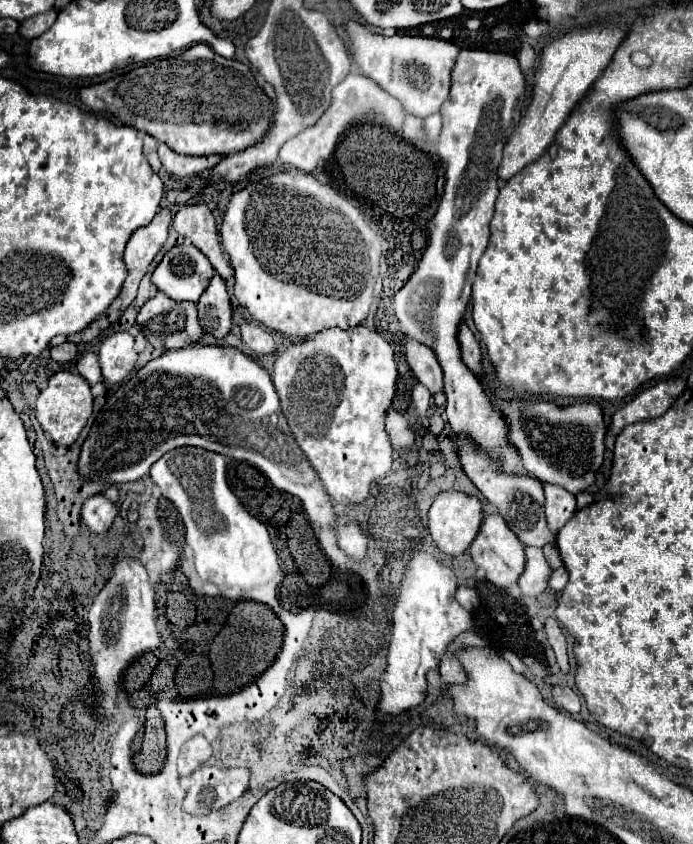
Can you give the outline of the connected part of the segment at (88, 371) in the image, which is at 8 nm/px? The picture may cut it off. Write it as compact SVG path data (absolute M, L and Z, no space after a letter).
M94 352L84 354L84 356L78 360L76 368L78 368L78 372L90 382L90 386L94 386L94 384L102 378L102 372L98 370L98 354L94 354Z

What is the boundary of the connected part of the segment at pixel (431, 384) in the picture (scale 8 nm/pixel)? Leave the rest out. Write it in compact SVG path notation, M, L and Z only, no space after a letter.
M406 338L406 360L416 374L416 378L430 390L430 394L444 392L442 390L442 368L438 366L438 358L434 358L434 350L430 346L422 346L422 342L414 342L414 338Z

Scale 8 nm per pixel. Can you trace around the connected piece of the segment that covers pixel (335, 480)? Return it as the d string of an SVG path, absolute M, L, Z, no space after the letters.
M386 282L376 284L370 314L362 324L350 330L330 328L312 334L306 340L282 352L274 364L272 382L280 394L282 412L288 418L296 442L304 450L310 464L316 468L318 476L324 482L324 488L334 498L334 502L340 502L342 498L348 498L352 504L366 500L370 484L380 476L384 476L386 472L390 472L392 466L392 446L390 446L390 436L386 432L386 412L396 392L398 368L396 368L394 352L384 338L406 338L406 334L402 334L402 328L394 318L392 302L394 302L394 294L388 296Z

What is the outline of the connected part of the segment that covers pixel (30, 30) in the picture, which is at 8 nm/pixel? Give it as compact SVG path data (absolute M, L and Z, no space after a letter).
M50 10L46 14L38 14L38 16L32 16L28 20L24 20L24 24L20 26L20 34L24 34L24 38L38 38L40 34L44 34L58 18L58 12L56 10Z

